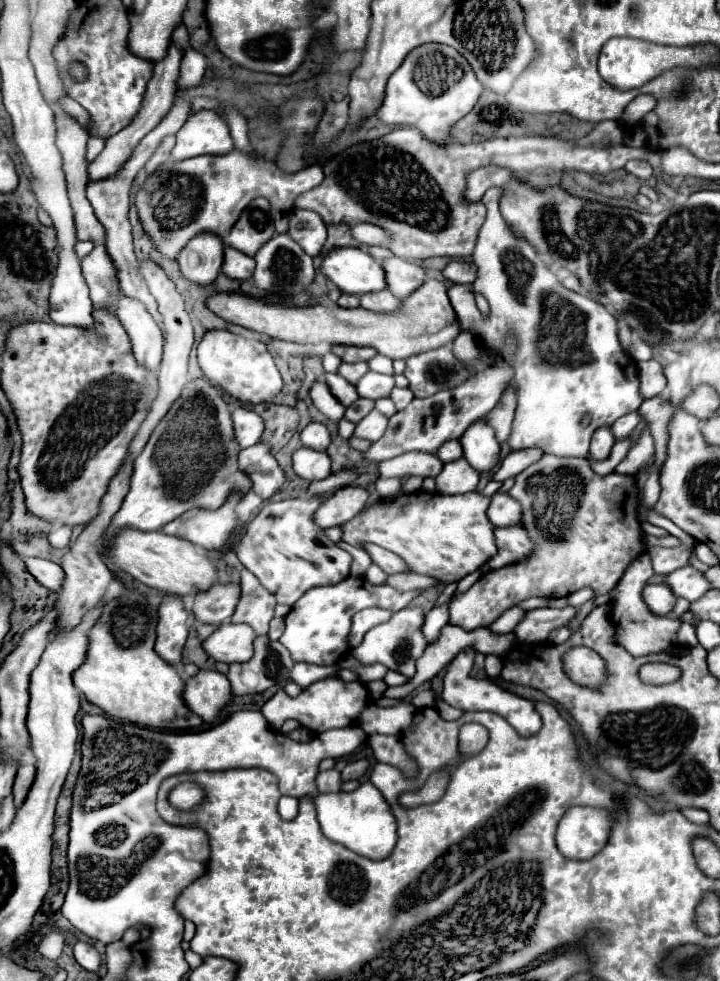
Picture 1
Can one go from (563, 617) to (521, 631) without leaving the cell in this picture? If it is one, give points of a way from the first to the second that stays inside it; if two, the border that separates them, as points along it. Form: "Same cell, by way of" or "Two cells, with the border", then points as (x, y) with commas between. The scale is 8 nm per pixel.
Same cell, by way of (559, 621)

